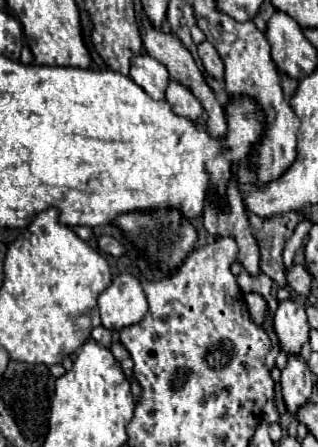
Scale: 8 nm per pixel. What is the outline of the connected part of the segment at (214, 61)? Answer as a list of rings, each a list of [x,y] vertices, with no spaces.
[[[203,41],[203,43],[199,43],[199,57],[201,57],[201,61],[203,61],[203,67],[205,67],[205,71],[213,77],[213,79],[217,79],[219,83],[223,83],[223,61],[221,61],[221,57],[219,57],[219,53],[215,51],[215,47],[209,43],[209,41]]]

